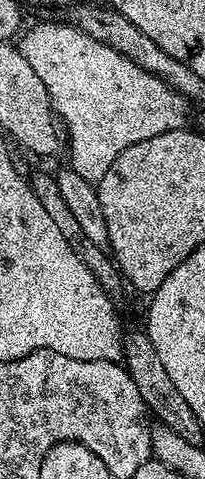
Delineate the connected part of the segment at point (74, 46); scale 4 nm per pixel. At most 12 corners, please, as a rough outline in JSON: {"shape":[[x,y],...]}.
{"shape":[[64,20],[18,49],[70,169],[100,183],[130,144],[189,125],[188,99]]}

